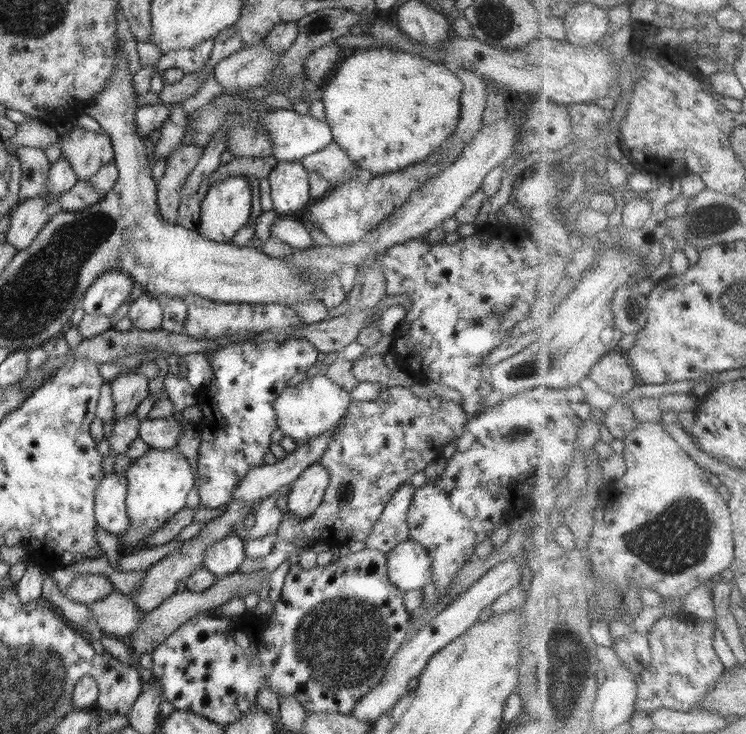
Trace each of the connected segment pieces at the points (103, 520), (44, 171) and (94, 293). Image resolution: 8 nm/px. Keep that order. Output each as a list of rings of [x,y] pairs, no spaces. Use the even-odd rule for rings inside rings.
[[[106,473],[96,488],[95,519],[97,525],[110,534],[121,535],[127,531],[126,514],[127,478],[119,473]]]
[[[20,146],[16,148],[14,154],[22,165],[19,202],[49,193],[49,190],[45,190],[45,186],[52,163],[46,159],[45,152],[38,148]]]
[[[119,270],[99,276],[84,293],[80,307],[85,314],[112,317],[131,295],[133,280]]]

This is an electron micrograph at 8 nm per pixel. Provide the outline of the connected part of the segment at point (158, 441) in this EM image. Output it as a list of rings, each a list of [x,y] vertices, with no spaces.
[[[146,419],[140,423],[139,436],[149,448],[158,450],[170,450],[177,447],[182,429],[178,420]]]

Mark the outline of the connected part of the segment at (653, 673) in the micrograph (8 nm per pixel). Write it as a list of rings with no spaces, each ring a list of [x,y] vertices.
[[[665,615],[652,627],[649,640],[653,649],[653,663],[639,677],[639,710],[658,710],[668,707],[679,711],[696,712],[701,700],[711,693],[726,674],[728,668],[714,650],[716,623],[696,618],[693,628],[680,638],[678,618]]]

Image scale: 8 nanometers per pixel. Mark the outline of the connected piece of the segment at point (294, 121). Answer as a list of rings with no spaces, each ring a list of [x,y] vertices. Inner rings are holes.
[[[275,109],[257,122],[257,128],[271,135],[272,155],[278,162],[300,161],[333,142],[329,124],[325,120],[316,120],[309,113],[300,115],[294,109]]]

